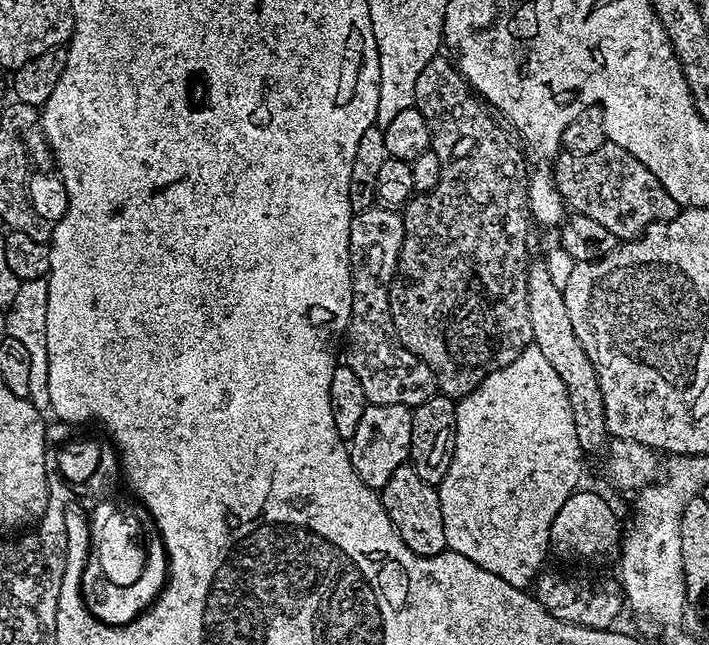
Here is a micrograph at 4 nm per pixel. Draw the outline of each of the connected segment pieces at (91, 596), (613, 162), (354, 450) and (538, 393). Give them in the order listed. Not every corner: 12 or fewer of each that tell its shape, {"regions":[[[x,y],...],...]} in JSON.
{"regions":[[[142,502],[140,526],[154,538],[138,584],[126,592],[78,554],[76,600],[100,625],[150,614],[166,590],[168,538]],[[630,150],[561,151],[556,188],[617,241],[681,205]],[[369,404],[352,465],[381,490],[410,450],[412,408]],[[535,346],[459,397],[447,547],[545,567],[583,459]]]}

